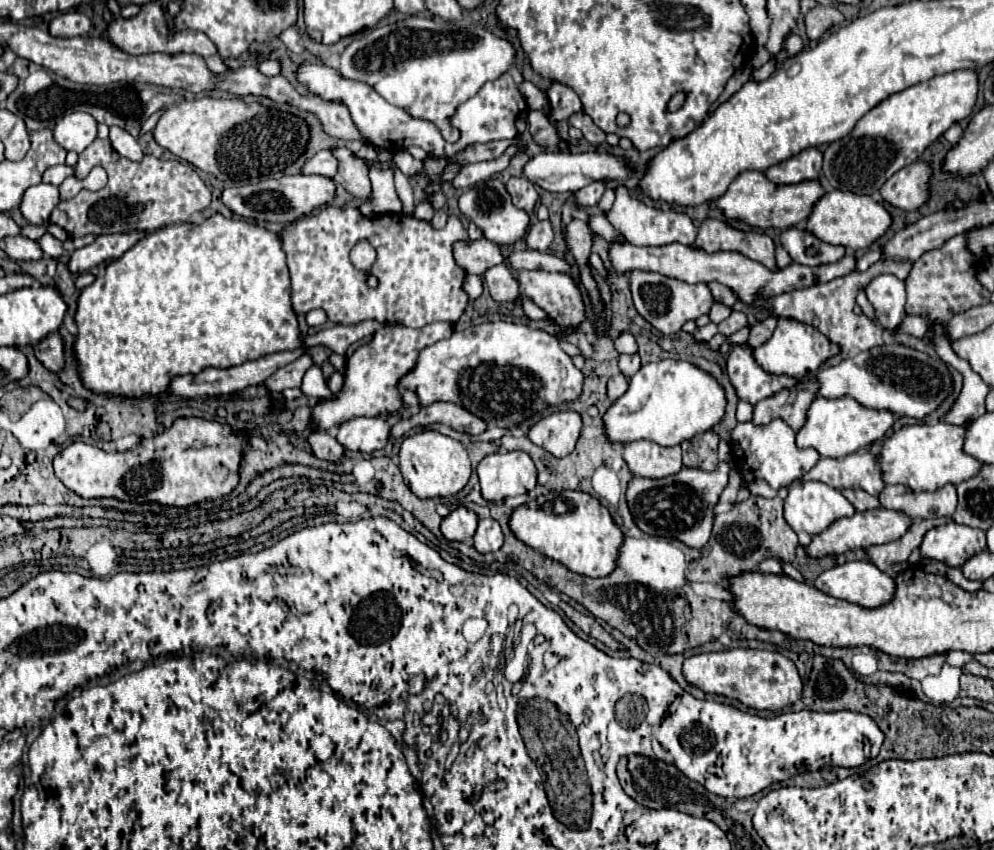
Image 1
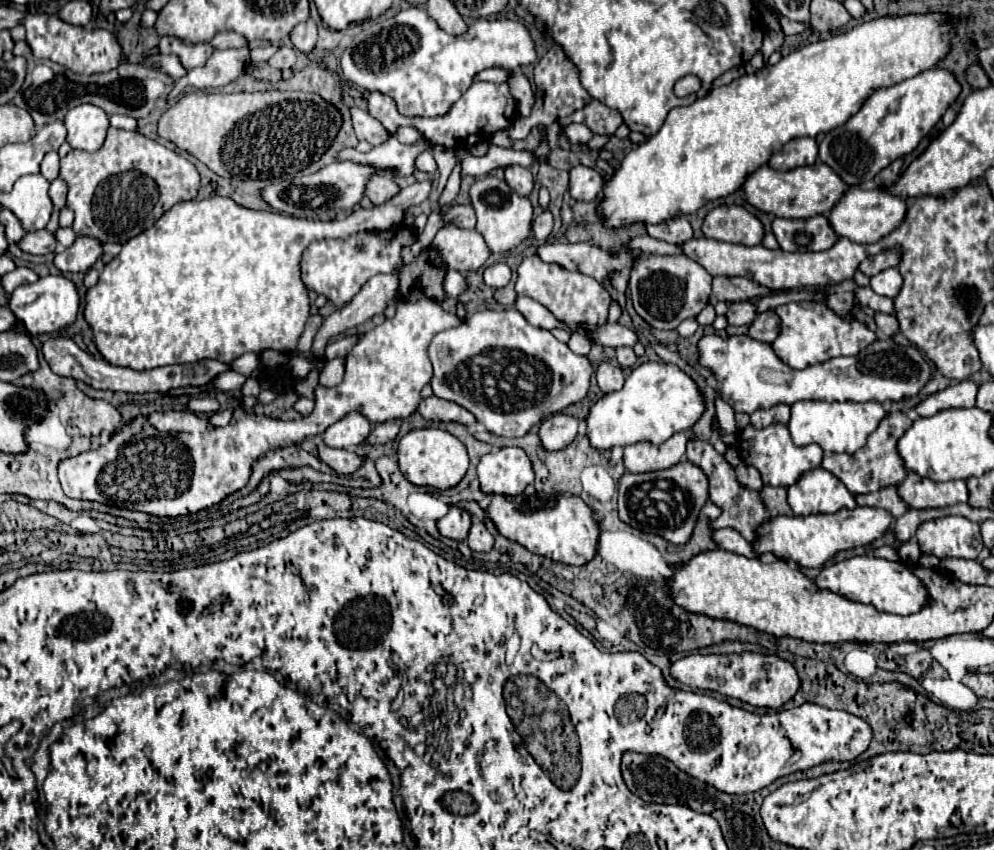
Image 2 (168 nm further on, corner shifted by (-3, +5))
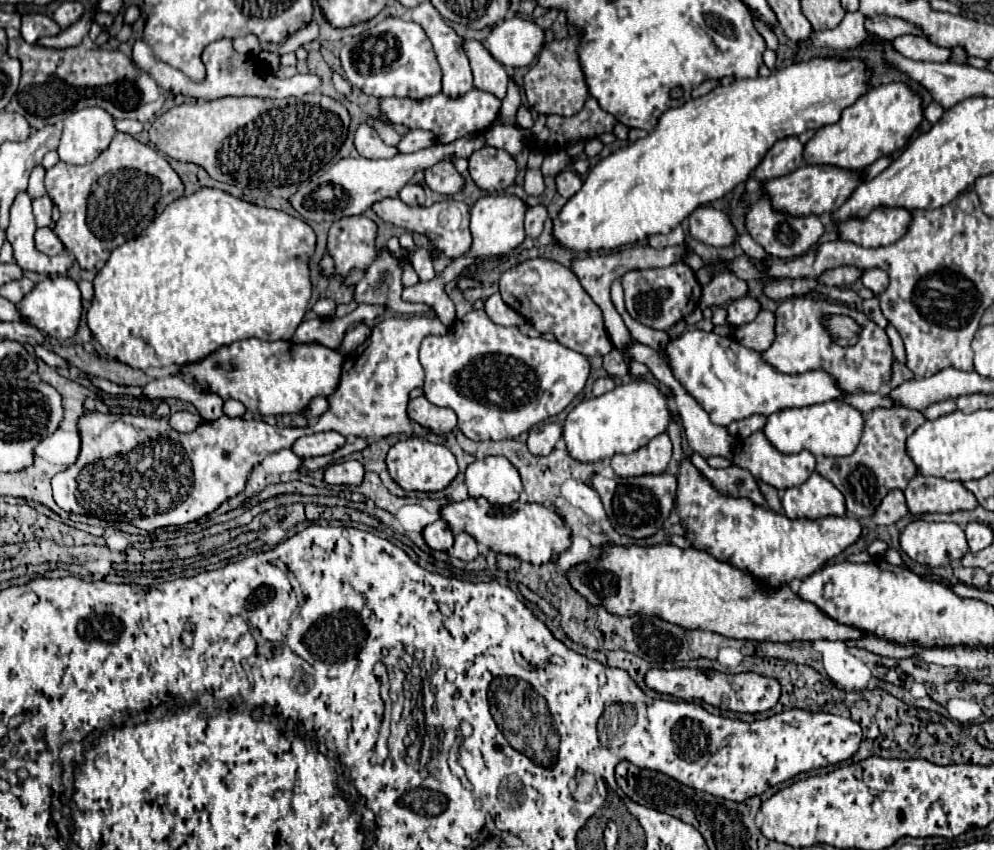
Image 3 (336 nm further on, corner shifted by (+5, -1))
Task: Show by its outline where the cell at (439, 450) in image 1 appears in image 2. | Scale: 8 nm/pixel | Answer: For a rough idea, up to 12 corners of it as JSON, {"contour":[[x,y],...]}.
{"contour":[[413,429],[397,447],[413,485],[441,491],[465,477],[469,455],[449,431]]}

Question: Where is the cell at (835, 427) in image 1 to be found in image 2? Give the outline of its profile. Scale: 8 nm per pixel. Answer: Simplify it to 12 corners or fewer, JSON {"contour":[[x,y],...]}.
{"contour":[[797,401],[795,445],[855,453],[885,417],[881,403]]}

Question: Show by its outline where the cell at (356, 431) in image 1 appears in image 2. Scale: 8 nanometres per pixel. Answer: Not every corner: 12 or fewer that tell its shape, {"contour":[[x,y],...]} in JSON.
{"contour":[[353,411],[331,425],[323,441],[329,447],[365,443],[373,423]]}

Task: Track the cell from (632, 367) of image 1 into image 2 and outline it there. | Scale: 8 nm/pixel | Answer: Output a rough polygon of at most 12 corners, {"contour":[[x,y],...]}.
{"contour":[[617,347],[617,361],[623,369],[637,363],[631,347]]}

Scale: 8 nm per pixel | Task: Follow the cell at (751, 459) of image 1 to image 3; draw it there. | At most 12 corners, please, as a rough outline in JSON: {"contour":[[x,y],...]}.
{"contour":[[763,431],[735,447],[733,463],[775,489],[805,483],[809,451],[785,455]]}

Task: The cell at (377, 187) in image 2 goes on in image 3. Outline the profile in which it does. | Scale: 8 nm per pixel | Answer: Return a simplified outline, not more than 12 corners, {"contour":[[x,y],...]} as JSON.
{"contour":[[399,197],[373,211],[423,233],[449,259],[469,253],[469,207],[445,199],[407,207]]}

